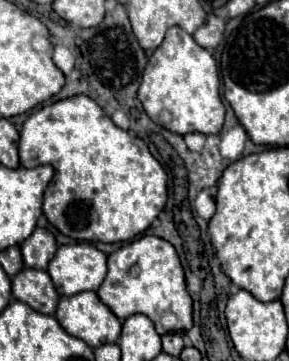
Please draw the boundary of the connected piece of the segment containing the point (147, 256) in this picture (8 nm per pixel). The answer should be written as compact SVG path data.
M140 236L112 252L108 256L108 274L96 294L120 320L132 314L148 316L154 322L158 334L170 332L160 322L166 310L176 316L176 326L172 330L184 332L192 328L192 298L186 292L186 280L180 258L174 246L158 236Z

